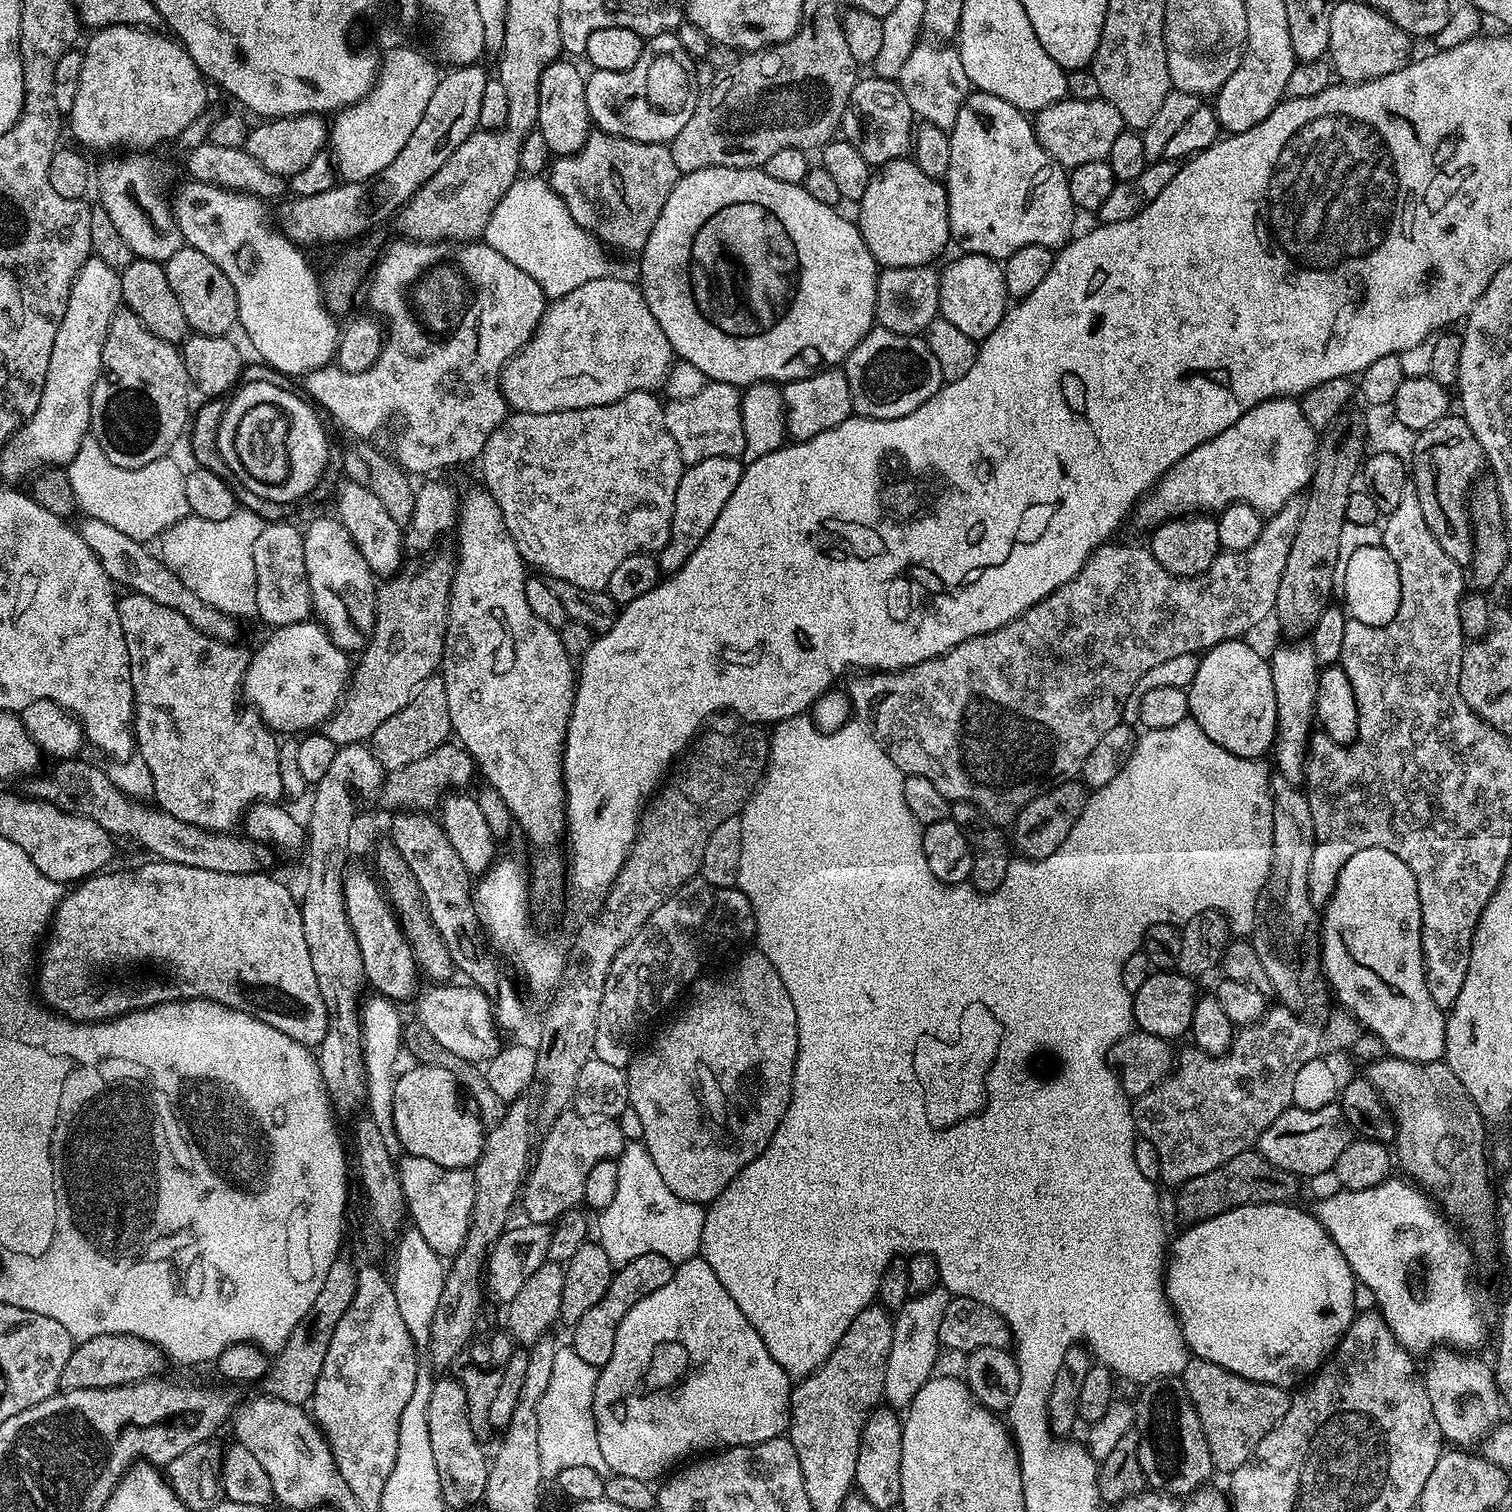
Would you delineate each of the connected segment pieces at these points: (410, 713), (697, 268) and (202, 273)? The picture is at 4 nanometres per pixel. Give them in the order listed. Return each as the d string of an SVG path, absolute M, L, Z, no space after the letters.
M443 675L431 676L420 687L416 697L406 705L394 718L386 718L378 730L374 730L370 747L374 758L388 772L397 772L402 766L410 766L410 762L418 762L418 758L426 758L438 746L442 746L453 735L450 722L450 706L446 706L446 686Z
M707 168L683 173L674 190L670 190L670 198L666 198L666 206L662 206L662 214L658 214L658 222L654 222L654 230L650 230L650 238L638 256L640 293L646 298L646 306L650 306L650 314L658 318L658 326L662 326L662 334L666 334L673 353L681 361L702 370L709 381L737 386L801 380L825 368L843 365L854 346L874 327L878 265L859 227L838 213L836 208L818 202L818 198L810 198L801 185L774 182L774 178L755 168Z
M181 246L170 258L163 261L166 270L166 282L170 282L170 290L178 297L182 305L182 314L186 314L186 322L193 333L202 336L228 336L233 324L237 323L236 291L230 286L230 278L202 254L202 250Z

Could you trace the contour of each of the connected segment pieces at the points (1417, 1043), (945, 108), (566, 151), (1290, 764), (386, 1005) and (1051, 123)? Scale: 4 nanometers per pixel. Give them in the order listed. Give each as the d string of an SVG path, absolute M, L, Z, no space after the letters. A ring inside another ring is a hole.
M1358 850L1336 879L1320 922L1320 966L1331 995L1399 1060L1444 1060L1445 1013L1434 1006L1424 977L1418 882L1390 850Z
M944 42L924 43L917 43L916 48L910 50L910 58L902 62L898 83L917 121L950 130L958 118L958 110L962 110L962 102L966 102L970 94L966 70L962 70L962 58L955 47Z
M557 58L542 70L538 86L538 118L536 128L546 138L546 146L553 157L572 156L586 142L590 131L586 94L584 93L585 77L580 76L578 69L568 58Z
M1311 643L1284 644L1273 656L1270 656L1272 665L1272 681L1274 682L1274 698L1276 699L1276 752L1275 768L1279 775L1285 776L1292 784L1299 785L1304 778L1304 762L1308 759L1308 742L1314 735L1316 724L1316 695L1318 694L1318 678L1320 677L1316 655L1312 652Z
M377 994L370 995L368 1001L359 1005L360 1045L364 1051L364 1075L366 1077L366 1112L372 1117L374 1126L382 1134L386 1146L396 1150L400 1148L398 1136L394 1130L394 1086L398 1067L396 1063L402 1056L402 1019L393 1001Z
M1065 98L1056 104L1046 106L1041 112L1035 113L1034 127L1036 140L1064 169L1071 170L1082 166L1082 162L1098 162L1107 160L1110 146L1114 146L1118 134L1125 131L1126 125L1122 114L1114 110L1102 99L1099 100L1073 100Z

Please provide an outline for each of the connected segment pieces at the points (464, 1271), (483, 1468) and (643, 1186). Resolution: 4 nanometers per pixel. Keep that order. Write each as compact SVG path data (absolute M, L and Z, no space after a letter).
M524 1098L511 1101L505 1107L504 1117L498 1123L491 1125L487 1129L484 1138L484 1153L480 1155L480 1160L471 1169L472 1181L474 1182L474 1206L472 1207L472 1217L468 1233L464 1239L464 1245L456 1251L456 1255L451 1257L447 1267L445 1284L442 1290L442 1297L433 1317L432 1328L430 1328L430 1340L427 1349L429 1363L435 1369L447 1369L451 1367L454 1358L467 1348L473 1339L472 1331L476 1328L476 1319L480 1316L480 1310L476 1306L476 1284L481 1283L482 1273L486 1267L489 1252L498 1242L498 1238L509 1227L508 1215L512 1212L512 1207L517 1207L518 1197L522 1192L522 1185L530 1171L530 1155L534 1150L534 1140L532 1144L532 1120L534 1124L534 1108L527 1104Z
M454 1378L437 1379L433 1386L427 1421L429 1423L431 1449L438 1468L441 1494L445 1505L452 1508L472 1508L484 1499L488 1481L489 1457L480 1449L481 1441L470 1430L470 1418L466 1410L466 1390Z
M625 1143L623 1152L616 1160L618 1166L618 1190L614 1193L614 1200L599 1213L600 1221L596 1224L598 1242L602 1250L606 1250L606 1258L614 1266L634 1262L634 1258L642 1254L662 1254L662 1258L671 1260L673 1265L684 1260L690 1260L700 1252L702 1230L704 1229L705 1209L699 1204L691 1204L678 1198L662 1182L662 1174L658 1174L658 1166L654 1166L654 1158L645 1150L643 1143Z

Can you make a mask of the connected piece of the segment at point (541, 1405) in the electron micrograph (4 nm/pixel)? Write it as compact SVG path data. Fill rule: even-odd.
M571 1346L557 1347L550 1384L542 1402L538 1402L538 1462L545 1477L555 1478L570 1466L590 1466L598 1475L609 1475L606 1458L598 1446L598 1430L594 1418L594 1390L598 1369L578 1358Z

